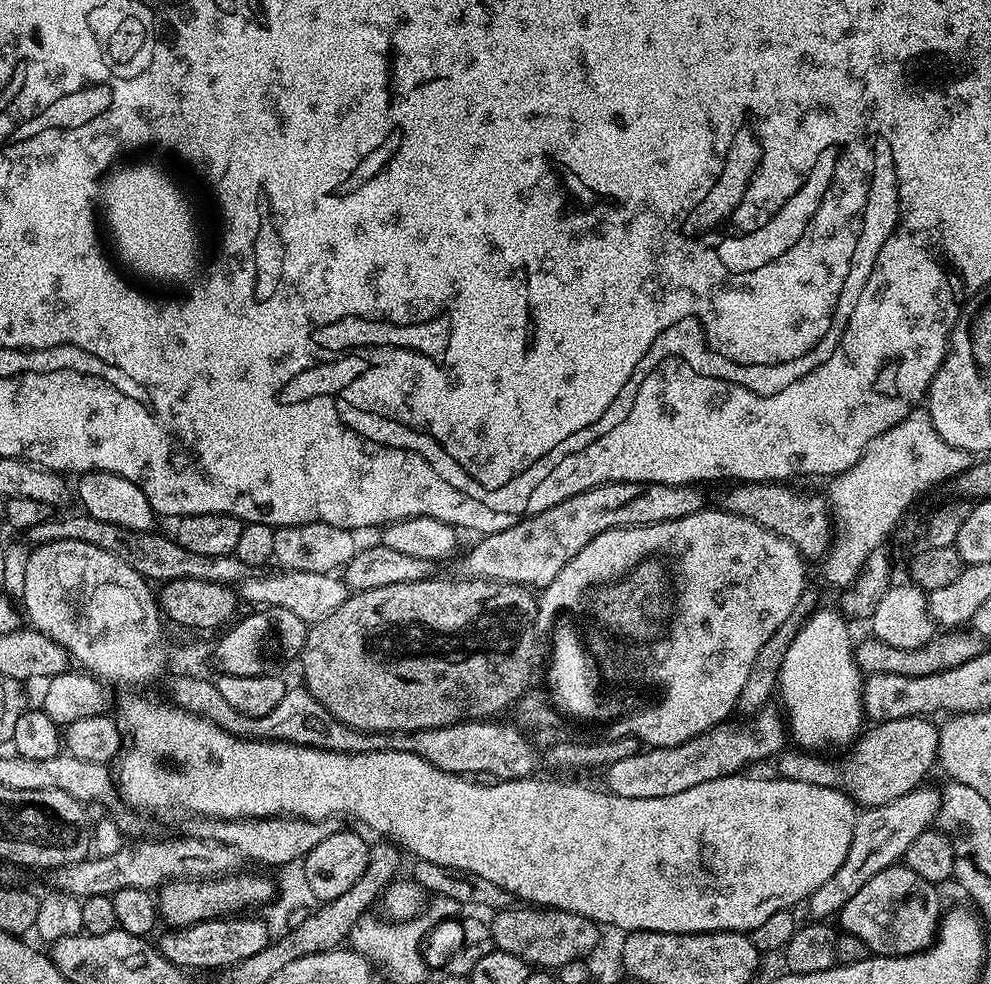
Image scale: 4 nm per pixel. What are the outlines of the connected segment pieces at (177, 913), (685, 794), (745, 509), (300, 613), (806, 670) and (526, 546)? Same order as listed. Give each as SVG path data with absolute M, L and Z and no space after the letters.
M229 874L223 878L217 878L211 882L193 882L190 880L169 880L158 892L158 916L165 925L174 928L185 928L191 924L197 924L203 920L220 918L227 914L240 914L245 910L260 910L263 904L268 904L275 894L276 888L268 880L260 876L240 876L241 874Z
M136 696L133 700L124 700L120 704L118 723L121 733L126 734L127 744L123 751L119 753L118 759L115 761L114 780L118 785L119 795L120 792L124 795L124 800L130 807L137 808L138 811L145 812L148 816L157 816L160 820L182 819L181 821L185 818L215 818L218 820L242 820L247 818L250 820L263 820L266 816L290 816L297 820L331 820L333 818L341 818L340 816L349 816L350 819L357 820L360 824L365 824L370 831L377 832L377 834L380 835L377 837L383 838L385 841L399 846L405 853L407 853L407 855L409 852L409 854L414 856L413 858L417 861L425 860L426 862L437 863L438 866L455 868L463 873L476 874L481 878L488 878L491 882L494 882L495 885L504 887L506 891L512 893L513 896L519 898L521 901L527 902L529 905L557 908L558 910L566 910L567 912L577 912L586 918L590 918L594 923L601 926L607 926L607 924L609 924L612 928L621 928L621 933L624 934L630 932L673 932L674 934L742 932L745 934L751 934L754 930L754 926L762 926L762 922L766 922L766 918L770 918L770 914L778 914L780 908L792 908L793 906L796 906L796 903L798 903L799 900L800 903L807 901L808 897L814 894L814 890L818 890L818 886L822 886L822 882L826 882L826 878L830 878L830 874L834 874L834 870L838 870L838 866L842 866L842 862L846 858L846 854L850 850L852 839L854 838L854 826L856 825L858 808L852 797L846 795L845 792L840 791L838 788L810 786L806 782L794 782L793 780L785 780L783 778L775 778L776 780L759 780L756 776L748 776L749 774L737 774L734 776L714 778L710 782L702 782L698 786L690 786L690 790L682 790L682 794L670 794L670 798L622 798L621 796L616 796L614 793L607 790L599 790L600 792L595 792L594 789L587 788L584 784L563 784L560 780L536 780L537 778L529 778L526 780L502 780L492 783L477 782L475 779L466 776L456 776L452 772L438 770L434 766L430 766L430 762L418 758L418 754L410 754L409 752L359 752L358 754L350 754L349 752L331 752L330 750L318 750L317 748L307 748L306 746L298 746L297 744L287 744L284 740L241 740L235 736L231 736L226 730L214 726L214 722L210 722L206 718L198 718L186 710L182 710L175 706L169 706L167 703L165 704L166 705L159 704L156 700L147 700L144 696Z
M740 482L721 498L719 507L736 516L758 522L766 530L789 540L805 561L819 561L828 552L834 535L834 517L829 501L816 492L799 492L784 482Z
M276 570L273 576L260 577L253 574L247 580L238 584L238 596L241 601L248 601L252 606L267 606L290 610L305 625L317 624L326 614L338 610L342 602L348 600L350 593L339 575L328 573L293 572L291 570Z
M823 608L816 609L812 616L804 624L802 630L798 632L798 637L794 638L794 642L790 644L790 649L786 652L785 661L782 664L782 670L780 671L780 682L778 685L778 694L780 699L782 698L784 704L782 703L784 714L786 717L786 726L788 729L789 737L797 743L797 747L804 750L821 751L828 750L824 748L836 748L842 746L842 748L849 747L863 731L864 725L862 722L865 721L865 714L863 710L863 681L864 674L860 671L859 666L856 662L855 656L855 643L852 640L852 634L847 626L847 619L837 610L823 610Z
M625 480L617 484L599 484L582 494L574 494L574 498L558 502L558 506L550 506L550 510L519 520L506 530L481 535L477 539L480 541L461 558L459 575L473 580L501 580L542 590L554 582L558 570L562 570L562 566L566 566L582 546L598 538L598 534L615 528L686 518L705 507L704 490L691 484L647 484Z

